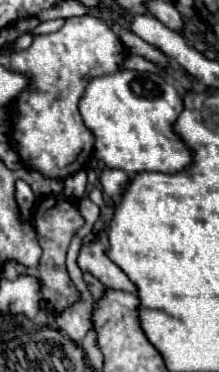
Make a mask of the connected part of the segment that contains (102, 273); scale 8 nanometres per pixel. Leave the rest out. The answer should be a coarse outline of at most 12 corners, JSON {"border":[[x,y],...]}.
{"border":[[101,238],[81,246],[81,270],[107,288],[137,294]]}

